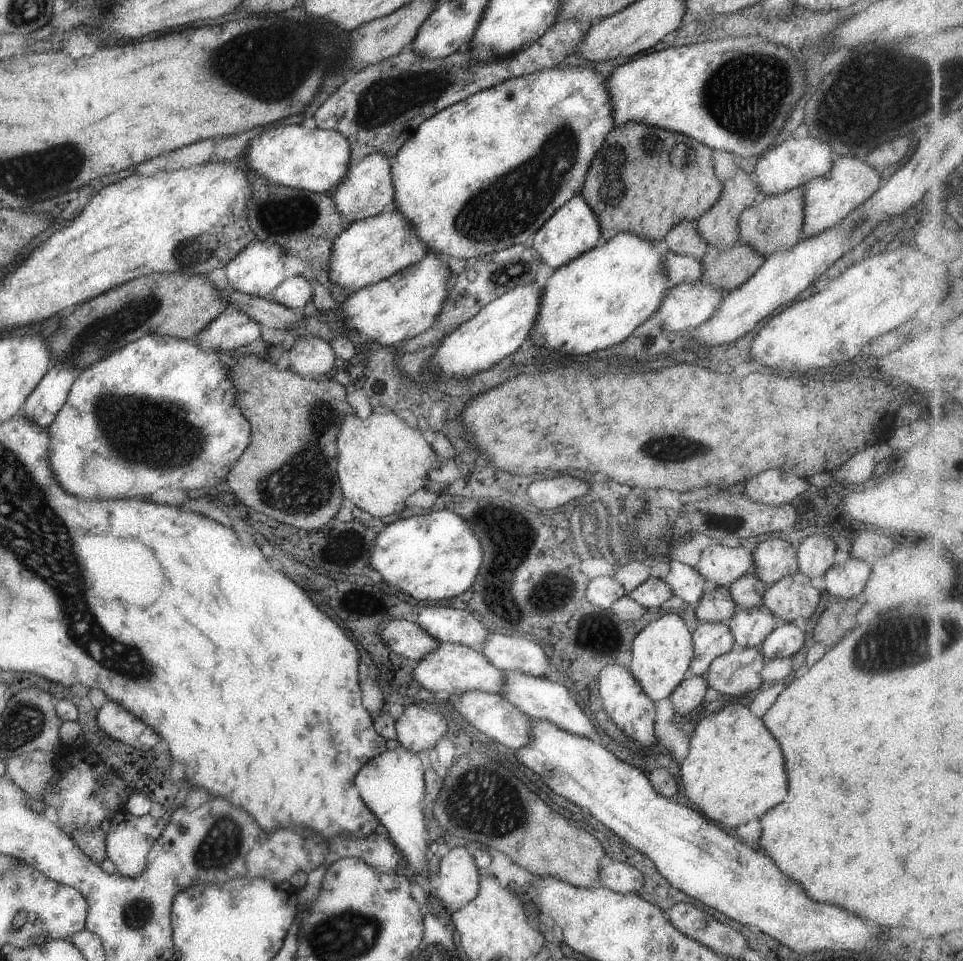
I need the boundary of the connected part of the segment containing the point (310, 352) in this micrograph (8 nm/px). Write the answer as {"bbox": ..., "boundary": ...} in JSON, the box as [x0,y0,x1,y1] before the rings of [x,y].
{"bbox":[287,336,335,378],"boundary":[[[299,336],[287,351],[289,368],[306,378],[328,378],[335,360],[326,340],[314,336]]]}

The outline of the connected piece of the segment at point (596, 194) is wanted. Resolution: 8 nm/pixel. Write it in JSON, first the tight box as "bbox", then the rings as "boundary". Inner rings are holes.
{"bbox":[580,123,722,244],"boundary":[[[627,123],[609,130],[601,143],[601,148],[589,163],[580,190],[581,196],[597,216],[599,236],[607,240],[616,233],[624,232],[661,244],[665,234],[682,220],[695,222],[717,202],[722,190],[722,182],[717,180],[713,170],[711,152],[712,149],[708,146],[684,134],[661,130],[646,124]],[[614,182],[619,186],[617,190],[621,190],[617,192],[621,194],[621,198],[619,202],[609,204],[607,200],[613,200],[609,196],[613,196],[611,184]]]}

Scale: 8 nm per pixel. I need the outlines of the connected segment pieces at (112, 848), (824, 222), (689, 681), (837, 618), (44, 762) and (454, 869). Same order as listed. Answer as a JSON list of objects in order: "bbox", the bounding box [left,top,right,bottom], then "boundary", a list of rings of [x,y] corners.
[{"bbox":[104,809,165,878],"boundary":[[[119,809],[109,820],[109,829],[104,842],[105,859],[111,861],[120,876],[137,878],[145,870],[147,853],[165,825],[165,817],[154,818],[149,813],[136,817],[125,809]]]},{"bbox":[801,156,879,238],"boundary":[[[840,156],[834,159],[829,172],[808,180],[802,189],[803,221],[801,234],[805,238],[813,236],[834,224],[846,214],[858,208],[879,188],[879,174],[863,160]]]},{"bbox":[668,676,708,715],"boundary":[[[692,676],[684,679],[669,694],[668,699],[676,715],[687,714],[691,708],[703,700],[703,694],[708,688],[703,676]]]},{"bbox":[813,598,859,649],"boundary":[[[857,598],[834,599],[832,604],[825,607],[815,624],[813,629],[815,642],[821,642],[828,649],[841,640],[846,631],[856,625],[855,614],[859,607]]]},{"bbox":[5,751,54,801],"boundary":[[[31,751],[11,756],[5,762],[10,778],[31,800],[41,801],[41,792],[53,774],[54,751]]]},{"bbox":[433,846,479,911],"boundary":[[[457,846],[440,858],[433,894],[450,911],[473,900],[479,886],[479,872],[468,848]]]}]

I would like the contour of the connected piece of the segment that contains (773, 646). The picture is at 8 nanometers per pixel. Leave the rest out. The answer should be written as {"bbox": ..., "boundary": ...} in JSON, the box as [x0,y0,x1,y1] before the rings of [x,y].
{"bbox":[759,622,803,660],"boundary":[[[782,622],[779,628],[769,632],[759,651],[765,660],[791,657],[803,646],[803,633],[802,623]]]}

